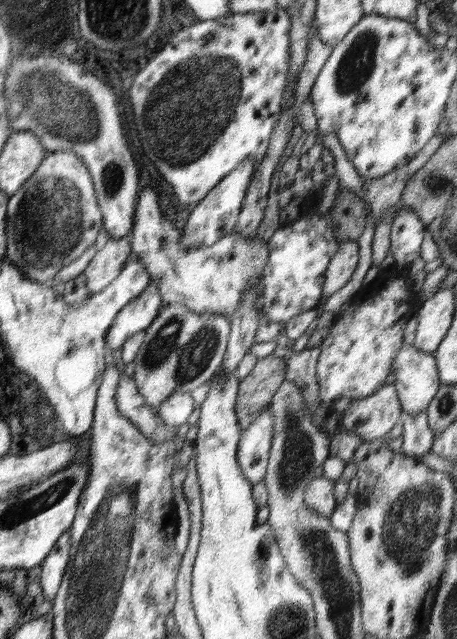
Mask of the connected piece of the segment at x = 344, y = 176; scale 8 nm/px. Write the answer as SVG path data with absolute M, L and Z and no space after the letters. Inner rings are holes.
M328 131L320 138L323 146L327 146L334 159L335 172L334 175L339 179L339 186L352 190L359 198L364 198L364 188L362 187L362 179L355 170L355 167L347 160L347 153L341 147L336 132Z

